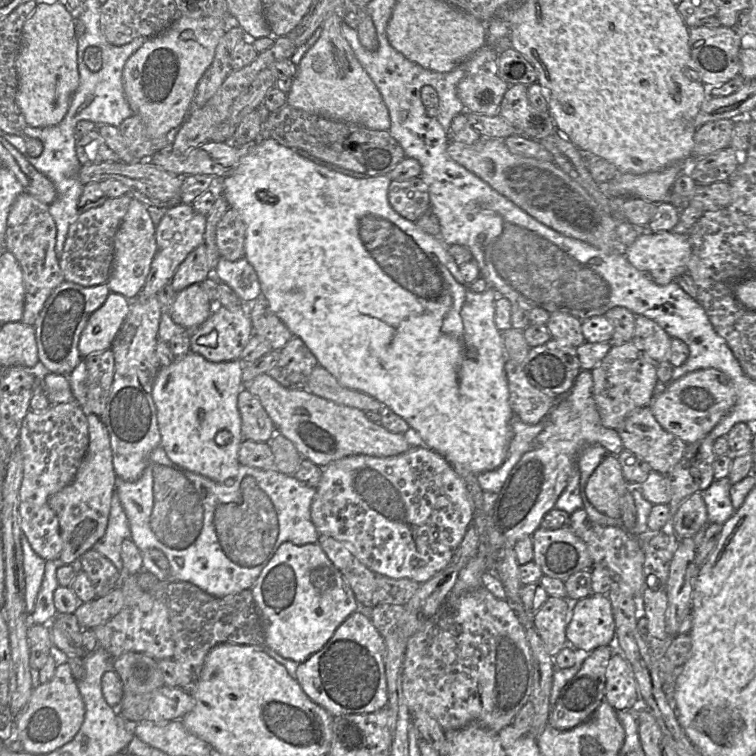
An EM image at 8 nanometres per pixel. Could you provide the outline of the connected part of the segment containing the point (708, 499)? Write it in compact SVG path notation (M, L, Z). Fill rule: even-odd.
M729 479L714 480L701 495L707 507L708 523L723 524L736 511L730 498Z

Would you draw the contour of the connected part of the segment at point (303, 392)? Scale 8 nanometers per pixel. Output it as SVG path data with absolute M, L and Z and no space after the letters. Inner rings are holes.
M267 373L257 376L244 388L260 400L273 421L275 432L293 442L303 458L322 468L352 455L390 457L411 448L406 435L388 431L381 424L371 421L362 410L324 399L306 388L285 388Z

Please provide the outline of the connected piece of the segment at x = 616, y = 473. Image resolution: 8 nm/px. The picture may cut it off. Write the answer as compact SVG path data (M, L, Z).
M608 453L589 477L585 494L598 512L618 519L621 517L621 498L629 488L617 456Z

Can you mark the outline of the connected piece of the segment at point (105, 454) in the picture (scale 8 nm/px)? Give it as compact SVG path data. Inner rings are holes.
M88 414L89 445L86 455L73 479L63 489L50 496L49 505L59 520L62 550L59 562L72 564L92 549L103 537L108 525L111 501L118 477L113 466L110 435L101 418Z

